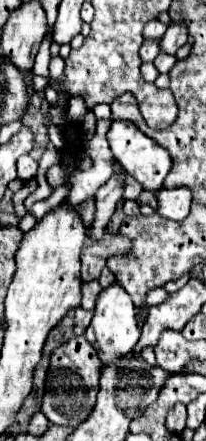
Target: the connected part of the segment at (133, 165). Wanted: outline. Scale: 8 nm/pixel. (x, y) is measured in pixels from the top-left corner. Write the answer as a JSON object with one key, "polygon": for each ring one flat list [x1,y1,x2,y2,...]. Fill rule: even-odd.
{"polygon":[[113,121,111,123,111,131,109,131,107,137,109,137,109,145,111,145,111,151,113,151,115,159,121,163,121,167,131,177,135,177,147,191,161,189,163,179,167,177,167,173,171,169,171,157,169,157,169,153,161,145,157,145,151,137,141,133,129,121]]}

